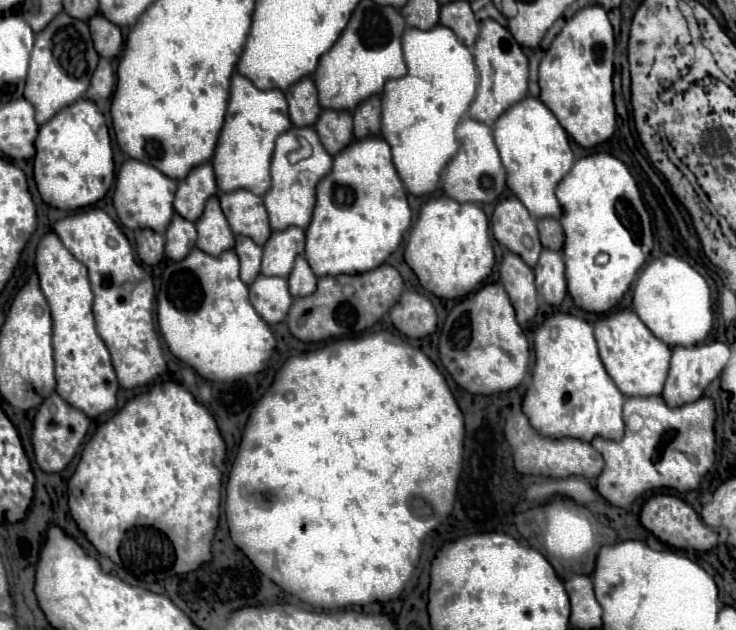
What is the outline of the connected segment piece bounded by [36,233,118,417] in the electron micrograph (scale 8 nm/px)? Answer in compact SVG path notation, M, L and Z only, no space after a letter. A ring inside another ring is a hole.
M56 233L42 237L36 249L40 289L52 311L52 343L56 361L56 393L88 417L98 417L116 407L118 379L108 347L96 333L88 269L62 245Z

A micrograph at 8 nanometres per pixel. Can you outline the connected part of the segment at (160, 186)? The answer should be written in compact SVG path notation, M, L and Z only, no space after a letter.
M126 159L116 177L116 189L112 203L116 207L118 219L128 229L154 229L156 233L164 233L172 215L174 215L174 195L176 195L176 181L146 165L142 161Z

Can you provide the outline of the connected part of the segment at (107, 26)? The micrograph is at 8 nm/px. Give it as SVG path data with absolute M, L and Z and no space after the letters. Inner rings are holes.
M98 15L92 17L88 21L92 37L94 37L94 47L98 49L98 55L104 59L114 59L120 55L124 39L122 39L122 31L118 25L106 21L106 17Z

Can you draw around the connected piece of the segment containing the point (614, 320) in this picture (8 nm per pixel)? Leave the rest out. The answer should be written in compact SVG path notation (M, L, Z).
M632 309L616 311L594 325L594 337L598 343L600 359L604 363L606 373L612 377L616 387L626 397L652 397L660 395L668 365L670 365L670 347L656 339L650 329L638 319Z

